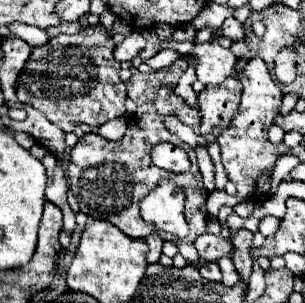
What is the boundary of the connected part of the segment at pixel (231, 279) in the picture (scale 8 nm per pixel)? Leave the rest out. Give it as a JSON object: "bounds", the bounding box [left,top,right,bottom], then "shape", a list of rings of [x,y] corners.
{"bounds":[219,258,239,286],"shape":[[[221,258],[219,262],[219,268],[221,268],[221,274],[223,274],[223,284],[225,286],[235,286],[237,282],[239,282],[239,272],[235,270],[235,266],[233,266],[233,260],[231,258]]]}

